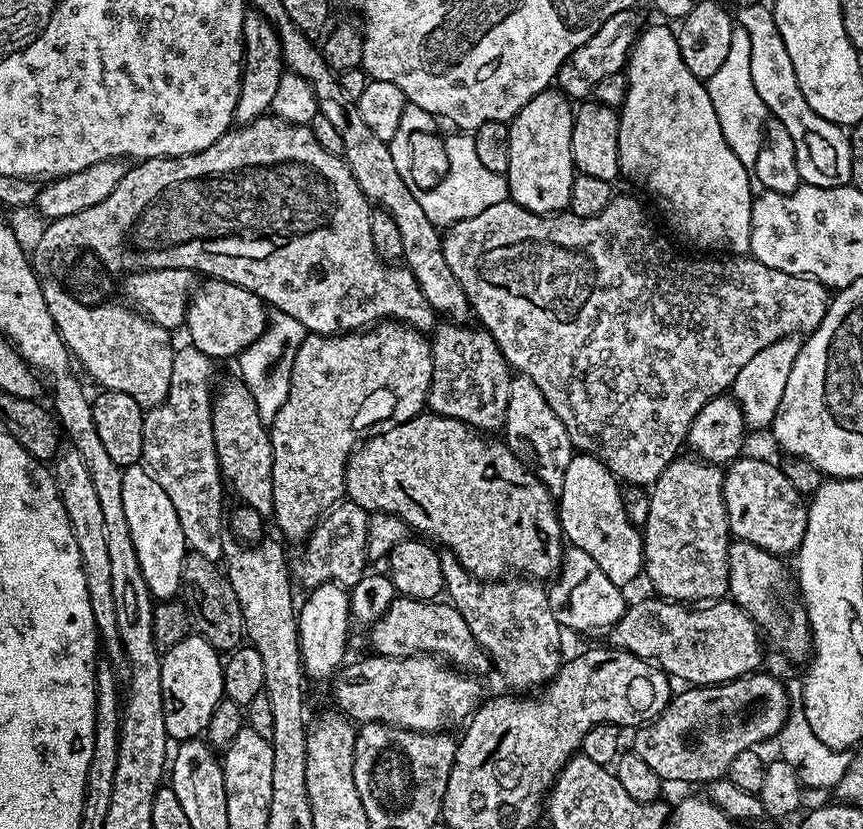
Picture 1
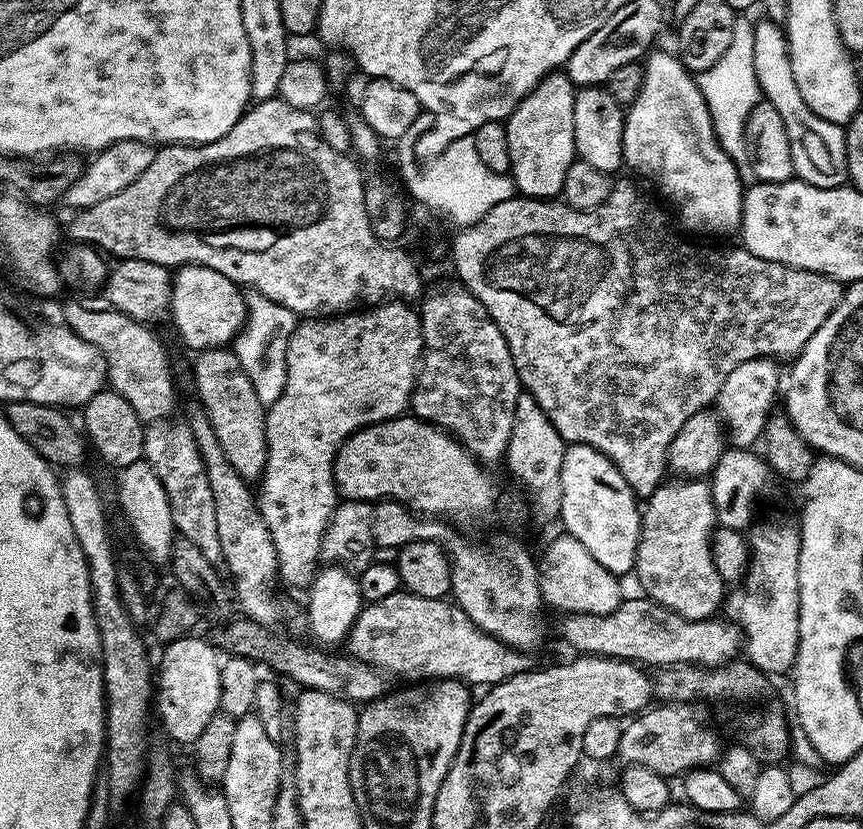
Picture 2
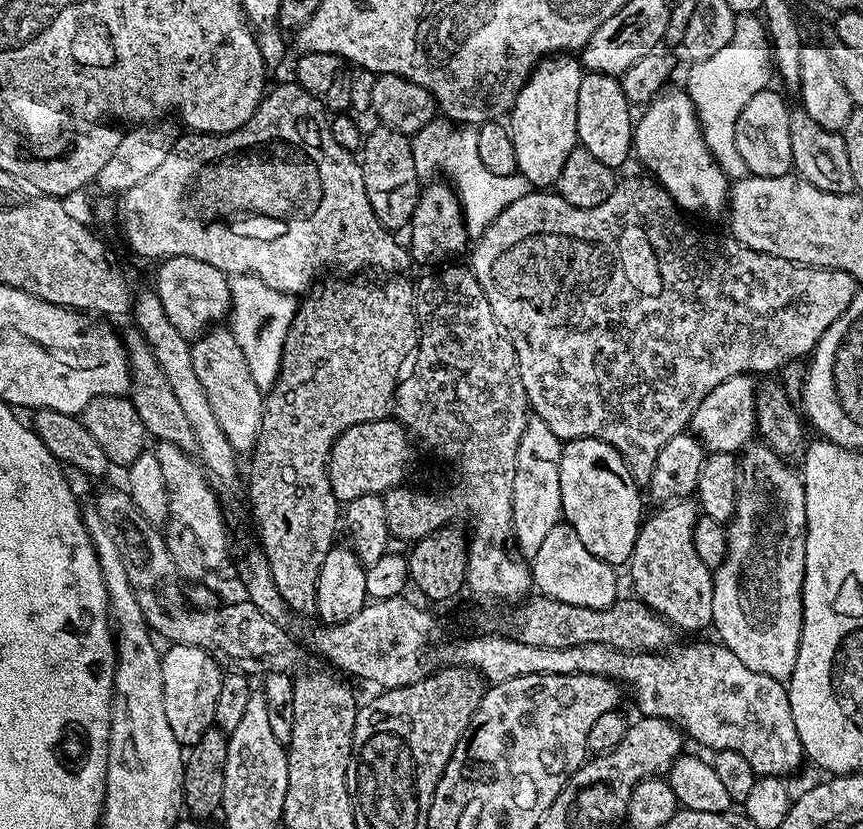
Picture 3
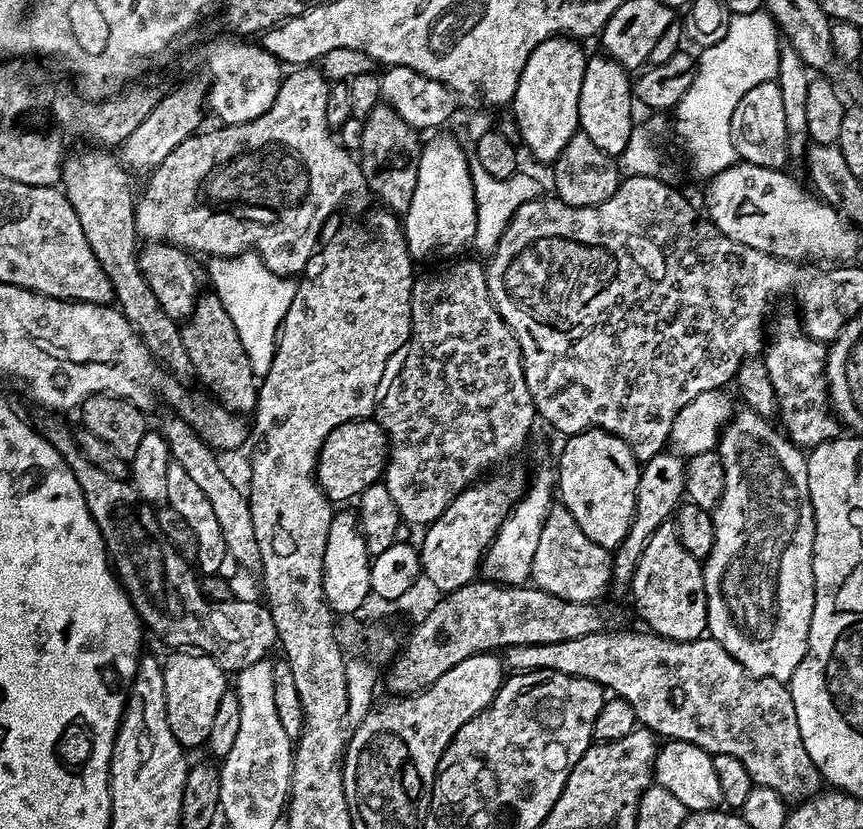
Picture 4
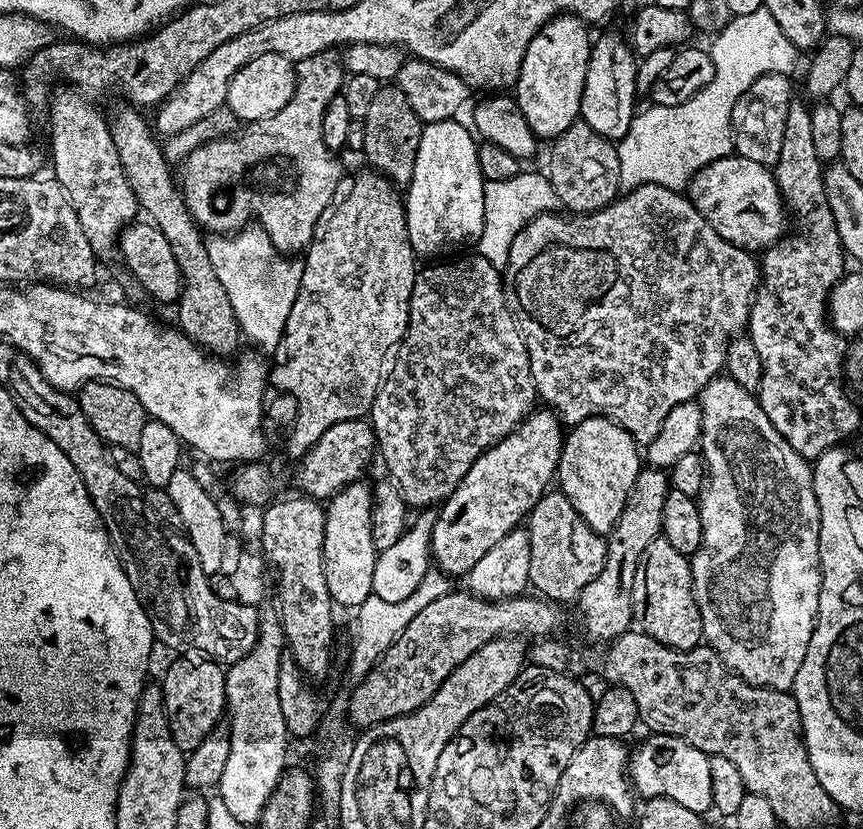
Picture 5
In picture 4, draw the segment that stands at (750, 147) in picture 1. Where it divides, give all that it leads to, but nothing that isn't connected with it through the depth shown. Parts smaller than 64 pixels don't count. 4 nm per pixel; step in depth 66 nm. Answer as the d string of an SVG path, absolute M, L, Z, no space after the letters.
M761 10L733 16L726 35L699 53L695 76L677 102L674 115L676 136L684 143L693 170L703 178L714 177L738 162L734 138L730 138L730 118L734 118L734 110L738 102L742 102L746 90L754 90L754 86L762 82L775 80L781 47L782 36L776 21L767 10Z

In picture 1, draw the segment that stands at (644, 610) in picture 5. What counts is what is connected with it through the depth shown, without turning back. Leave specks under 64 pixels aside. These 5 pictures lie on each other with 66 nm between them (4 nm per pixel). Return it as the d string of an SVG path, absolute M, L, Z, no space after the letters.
M687 455L672 460L648 492L648 513L642 525L642 572L648 575L657 597L677 602L715 602L728 596L730 533L722 498L724 468Z

